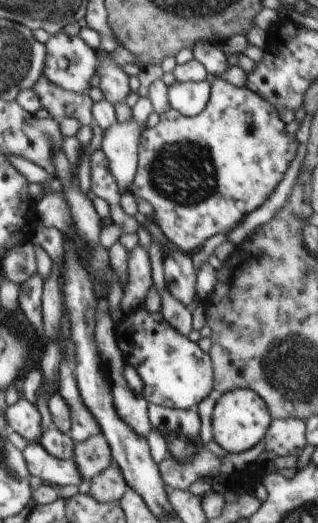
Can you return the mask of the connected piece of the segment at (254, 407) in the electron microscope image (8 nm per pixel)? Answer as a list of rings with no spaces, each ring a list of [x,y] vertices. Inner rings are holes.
[[[237,388],[223,393],[216,401],[211,420],[213,440],[229,454],[239,454],[250,450],[264,439],[272,422],[266,403],[250,388]]]

